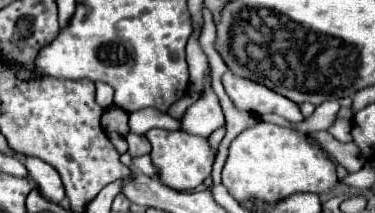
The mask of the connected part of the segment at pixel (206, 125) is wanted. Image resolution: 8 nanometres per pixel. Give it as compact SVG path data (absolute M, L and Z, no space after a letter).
M208 89L206 93L200 95L200 99L186 111L186 115L182 117L182 129L192 133L192 135L200 135L200 137L210 137L216 129L224 127L226 121L222 117L222 109L218 103L218 97L214 95L212 89Z

